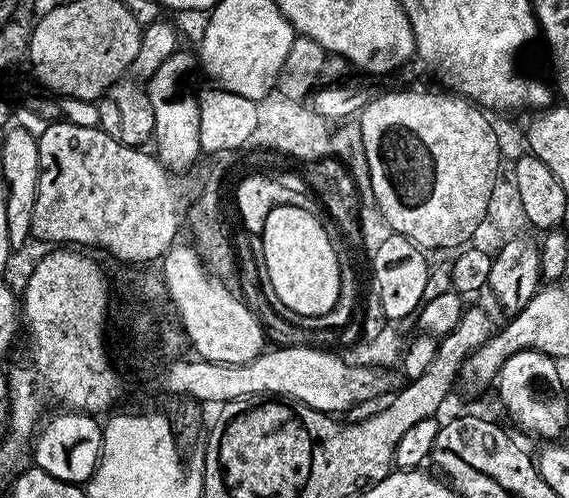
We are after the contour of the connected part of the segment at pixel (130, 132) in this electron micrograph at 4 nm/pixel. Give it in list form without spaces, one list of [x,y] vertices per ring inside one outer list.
[[[160,17],[155,23],[142,28],[142,32],[141,45],[137,49],[137,57],[131,63],[131,70],[112,85],[97,103],[98,126],[102,127],[105,133],[109,133],[113,141],[121,141],[121,145],[138,148],[150,144],[153,139],[153,105],[149,88],[162,66],[169,61],[171,54],[181,47],[174,25],[166,23],[166,18]]]

